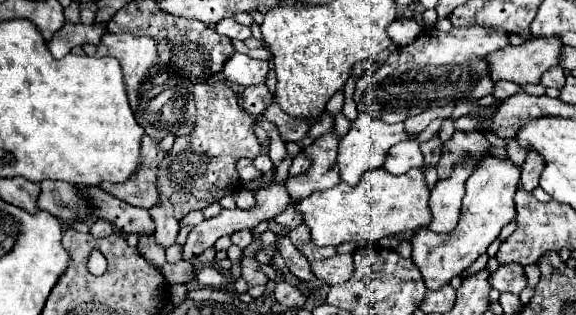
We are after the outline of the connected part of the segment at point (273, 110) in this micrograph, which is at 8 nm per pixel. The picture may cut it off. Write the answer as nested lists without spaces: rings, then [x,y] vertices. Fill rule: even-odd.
[[[277,103],[269,105],[263,111],[263,117],[277,127],[279,137],[285,143],[287,141],[301,141],[307,135],[309,127],[315,123],[315,121],[307,121],[307,119],[293,119],[293,117],[289,117]]]

